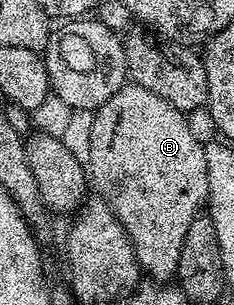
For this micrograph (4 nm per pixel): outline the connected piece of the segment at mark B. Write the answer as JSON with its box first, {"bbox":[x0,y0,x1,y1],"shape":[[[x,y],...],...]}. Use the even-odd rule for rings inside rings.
{"bbox":[94,84,209,279],"shape":[[[138,84],[124,85],[97,112],[99,120],[94,138],[98,153],[95,158],[103,162],[103,174],[111,189],[110,205],[131,237],[140,267],[155,277],[152,279],[170,279],[167,278],[170,274],[178,275],[186,232],[208,201],[209,172],[206,171],[204,143],[195,138],[184,111],[169,105],[161,100],[161,96]]]}

